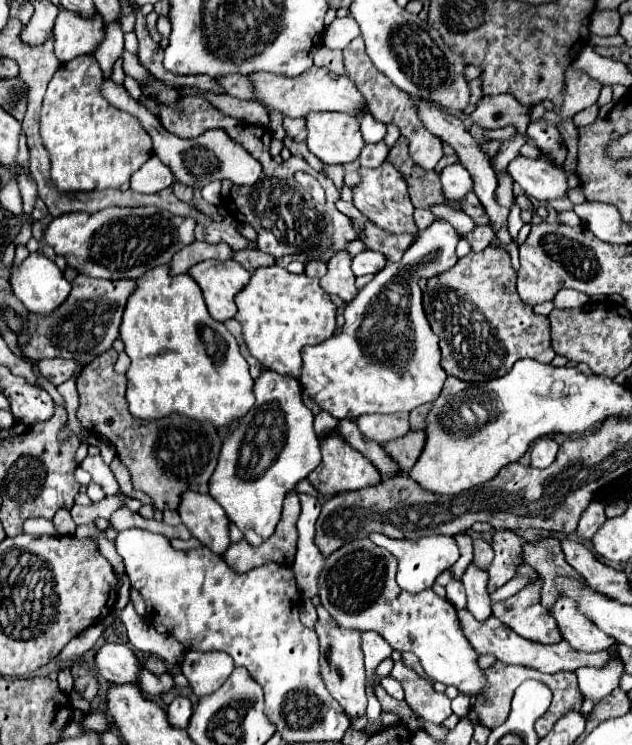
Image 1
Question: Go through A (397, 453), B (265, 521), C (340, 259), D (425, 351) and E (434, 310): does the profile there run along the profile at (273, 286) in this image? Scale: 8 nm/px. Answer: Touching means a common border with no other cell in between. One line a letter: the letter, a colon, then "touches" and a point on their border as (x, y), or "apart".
A: apart
B: touches (282, 374)
C: touches (321, 287)
D: touches (311, 345)
E: apart

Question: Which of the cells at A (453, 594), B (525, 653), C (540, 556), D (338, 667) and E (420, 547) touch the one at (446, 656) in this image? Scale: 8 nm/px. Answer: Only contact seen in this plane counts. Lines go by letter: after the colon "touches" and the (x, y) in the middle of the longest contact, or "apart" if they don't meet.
A: touches (451, 603)
B: touches (465, 635)
C: apart
D: touches (347, 628)
E: touches (396, 568)

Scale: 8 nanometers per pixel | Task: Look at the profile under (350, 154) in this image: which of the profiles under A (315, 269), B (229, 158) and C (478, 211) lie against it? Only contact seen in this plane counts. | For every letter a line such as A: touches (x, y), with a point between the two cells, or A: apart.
A: apart
B: apart
C: apart

